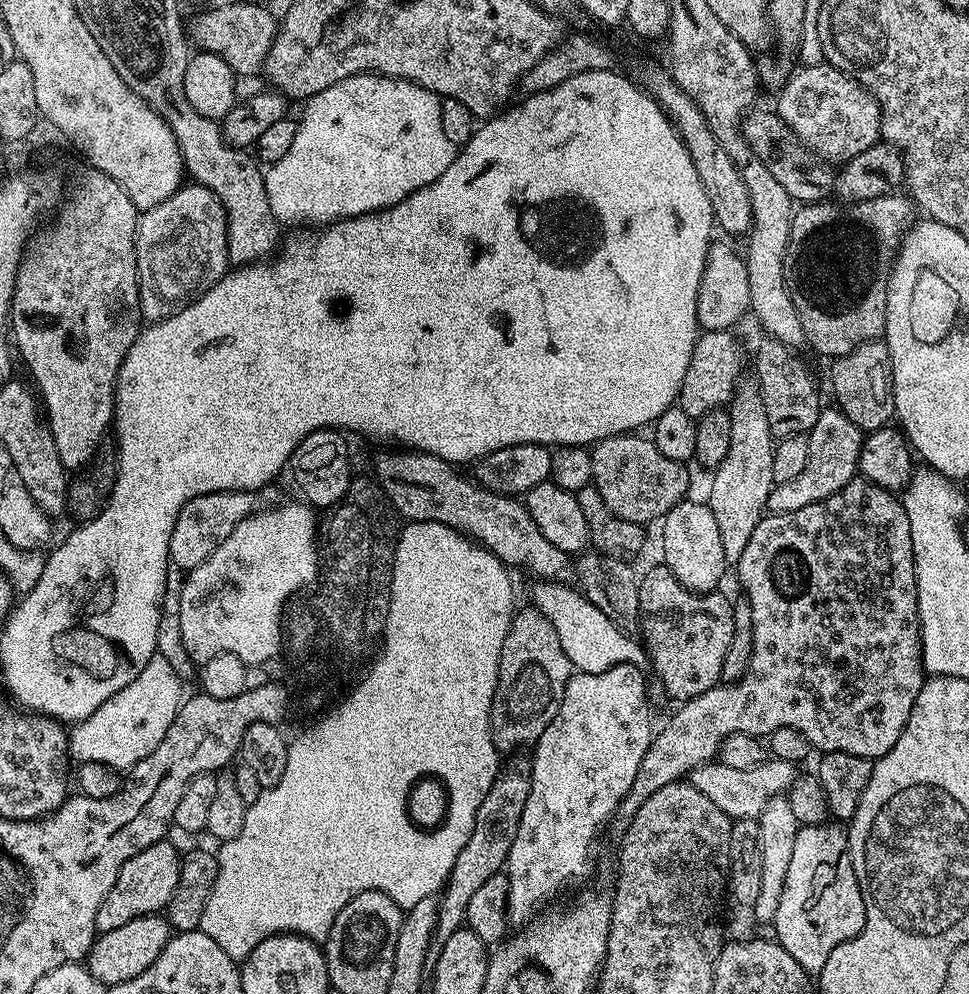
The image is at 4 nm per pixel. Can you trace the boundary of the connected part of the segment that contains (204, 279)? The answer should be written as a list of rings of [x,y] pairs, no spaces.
[[[195,182],[185,183],[166,202],[162,202],[153,208],[145,208],[139,213],[136,221],[136,281],[140,287],[140,315],[145,321],[155,322],[165,320],[184,309],[185,304],[191,304],[197,296],[201,296],[208,288],[214,287],[220,281],[225,272],[229,271],[230,261],[228,258],[228,219],[224,213],[224,207],[218,197],[208,188]]]

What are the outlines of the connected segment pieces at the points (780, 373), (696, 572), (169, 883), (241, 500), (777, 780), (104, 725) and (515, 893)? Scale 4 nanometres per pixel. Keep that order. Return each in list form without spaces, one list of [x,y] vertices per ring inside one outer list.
[[[764,338],[764,341],[756,348],[754,380],[764,403],[766,422],[770,422],[770,430],[776,438],[811,432],[814,422],[818,422],[822,411],[816,380],[812,377],[807,362],[796,352],[799,351],[795,347],[771,338]]]
[[[685,498],[662,517],[664,524],[664,560],[663,563],[692,592],[714,592],[721,587],[720,579],[724,576],[726,565],[722,554],[722,538],[718,535],[718,522],[714,522],[714,514],[708,509],[707,503],[700,504],[693,498]]]
[[[167,839],[159,840],[154,846],[134,854],[126,866],[118,874],[118,882],[106,894],[102,906],[98,906],[96,919],[97,933],[118,930],[118,926],[126,926],[126,922],[134,922],[139,916],[155,916],[167,909],[170,898],[178,886],[178,874],[182,859],[181,849],[168,844]]]
[[[211,492],[186,502],[186,506],[182,506],[182,510],[176,515],[174,530],[170,534],[169,561],[183,570],[197,568],[202,562],[206,562],[206,558],[214,554],[217,546],[230,538],[238,522],[257,511],[256,498],[256,492]]]
[[[768,758],[763,764],[750,770],[733,770],[731,766],[709,762],[690,773],[690,782],[698,791],[706,794],[706,798],[710,798],[710,802],[714,802],[718,810],[731,816],[733,821],[755,820],[766,806],[766,802],[787,793],[797,775],[797,769],[790,762]]]
[[[152,656],[139,674],[129,684],[122,686],[122,690],[118,690],[118,694],[102,702],[90,718],[79,721],[71,729],[68,737],[71,759],[80,764],[106,762],[106,766],[132,769],[142,762],[142,758],[146,758],[146,754],[151,754],[158,747],[162,738],[166,738],[166,730],[170,730],[170,722],[174,722],[182,703],[180,683],[181,675],[166,662],[166,658]]]
[[[619,664],[602,674],[576,672],[568,679],[558,714],[554,714],[550,726],[546,726],[536,739],[530,752],[530,798],[526,798],[526,810],[522,810],[522,822],[518,822],[518,834],[514,846],[510,846],[506,865],[510,882],[508,919],[513,925],[529,923],[545,907],[544,900],[587,878],[592,868],[592,847],[604,824],[606,828],[615,816],[630,786],[634,786],[634,774],[638,774],[638,766],[642,766],[642,758],[646,758],[646,750],[654,735],[644,675],[641,669],[629,664]]]

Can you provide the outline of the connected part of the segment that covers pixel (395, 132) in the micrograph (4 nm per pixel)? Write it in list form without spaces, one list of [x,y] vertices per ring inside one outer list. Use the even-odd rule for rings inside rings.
[[[365,74],[362,76],[351,76],[326,90],[322,90],[317,96],[311,97],[310,102],[303,105],[304,117],[299,117],[294,134],[294,142],[290,150],[286,150],[283,158],[278,158],[267,171],[264,172],[264,185],[266,194],[272,197],[271,208],[280,211],[280,216],[289,216],[286,225],[296,226],[297,224],[320,224],[327,226],[333,222],[349,220],[351,216],[366,216],[369,212],[379,212],[385,208],[392,208],[398,202],[402,202],[411,192],[422,190],[430,186],[430,182],[437,180],[442,174],[446,174],[446,166],[454,162],[458,151],[457,145],[446,138],[442,130],[442,110],[440,109],[441,97],[436,93],[426,90],[422,86],[412,84],[409,80],[394,80],[391,76],[378,76]]]

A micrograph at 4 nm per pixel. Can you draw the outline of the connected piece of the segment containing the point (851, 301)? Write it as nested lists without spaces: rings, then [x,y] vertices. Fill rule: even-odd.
[[[904,194],[828,203],[808,202],[793,211],[788,249],[784,255],[784,281],[794,302],[794,310],[798,310],[807,347],[812,347],[827,358],[835,358],[883,337],[888,275],[892,273],[892,261],[896,259],[900,245],[914,223],[914,204]]]

